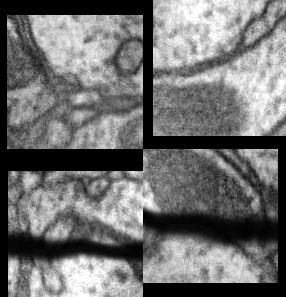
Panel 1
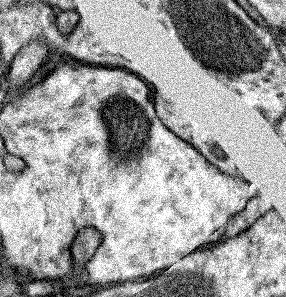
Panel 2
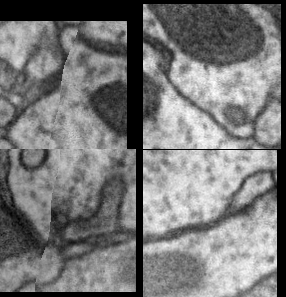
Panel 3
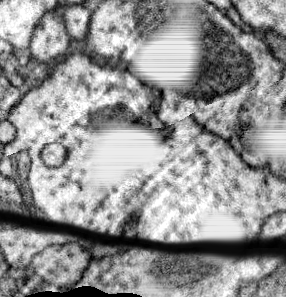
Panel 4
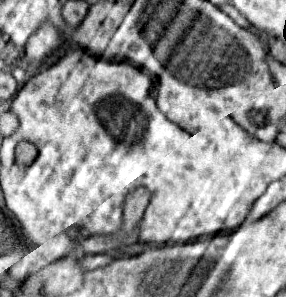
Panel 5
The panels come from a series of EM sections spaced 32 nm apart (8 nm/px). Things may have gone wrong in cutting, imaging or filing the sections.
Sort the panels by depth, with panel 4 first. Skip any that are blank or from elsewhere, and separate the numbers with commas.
4, 3, 5, 2, 1

